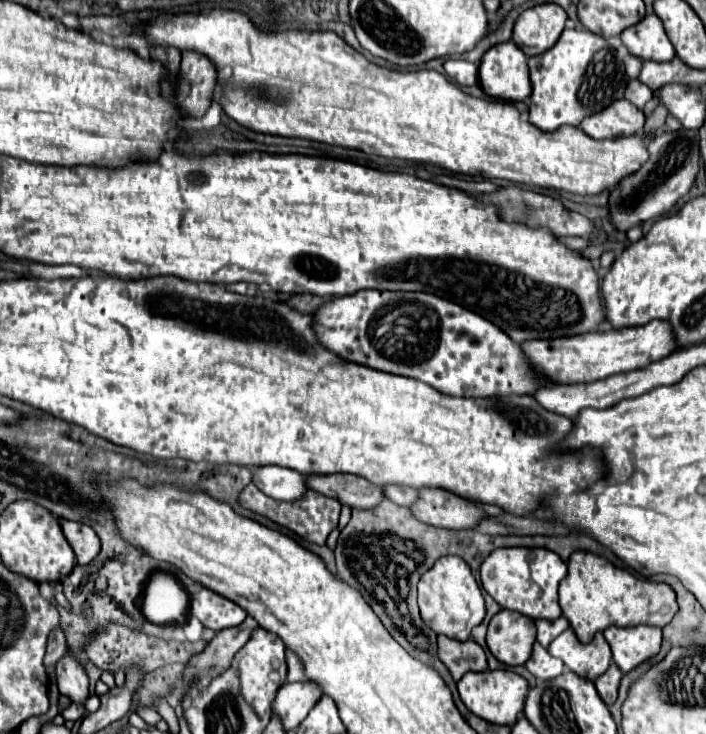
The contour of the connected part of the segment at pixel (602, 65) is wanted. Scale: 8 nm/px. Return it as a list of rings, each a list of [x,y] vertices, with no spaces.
[[[564,29],[558,43],[542,55],[530,57],[530,81],[532,81],[532,101],[530,101],[530,123],[542,131],[554,131],[560,125],[574,125],[578,127],[584,117],[590,117],[618,99],[624,99],[624,91],[628,85],[628,75],[624,63],[620,61],[618,53],[610,49],[608,41],[590,31],[576,31]]]

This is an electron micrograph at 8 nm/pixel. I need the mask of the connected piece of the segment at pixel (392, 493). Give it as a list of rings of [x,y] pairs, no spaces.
[[[386,485],[386,487],[382,487],[382,491],[386,493],[386,499],[394,501],[396,505],[404,505],[404,507],[412,505],[418,497],[416,489],[404,487],[404,485]]]

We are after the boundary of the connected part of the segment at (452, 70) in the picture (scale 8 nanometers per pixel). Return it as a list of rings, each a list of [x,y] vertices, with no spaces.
[[[448,59],[444,63],[444,69],[446,69],[446,75],[458,83],[458,85],[476,85],[478,83],[478,67],[474,63],[468,63],[468,61],[462,61],[462,59]]]

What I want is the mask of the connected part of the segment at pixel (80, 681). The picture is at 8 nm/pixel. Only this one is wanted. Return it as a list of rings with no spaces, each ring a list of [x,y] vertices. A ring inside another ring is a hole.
[[[66,653],[66,657],[56,665],[56,675],[60,693],[84,707],[88,699],[88,677],[84,667],[78,665],[70,653]]]

